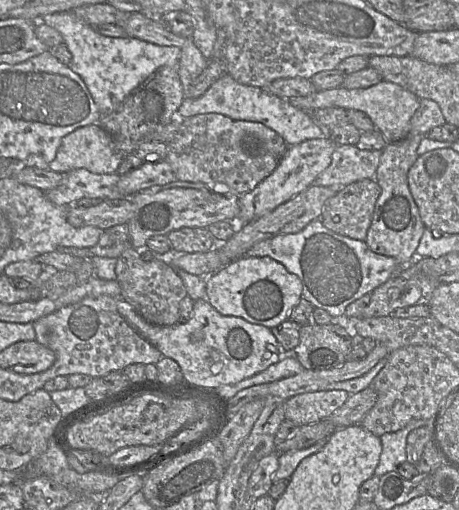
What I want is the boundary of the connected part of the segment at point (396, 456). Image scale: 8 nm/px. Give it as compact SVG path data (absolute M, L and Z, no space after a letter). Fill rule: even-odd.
M433 416L428 420L413 420L399 431L381 435L382 452L374 476L381 477L388 472L396 471L400 464L407 462L406 442L409 433L420 427L430 428L432 422Z

